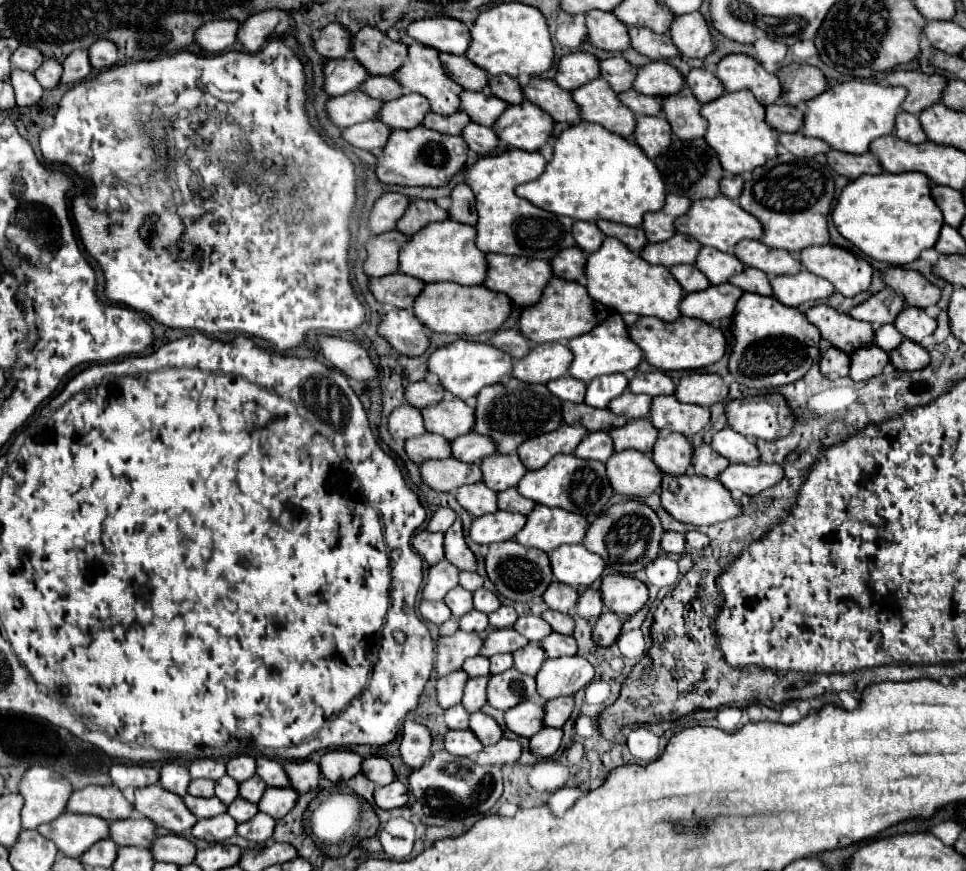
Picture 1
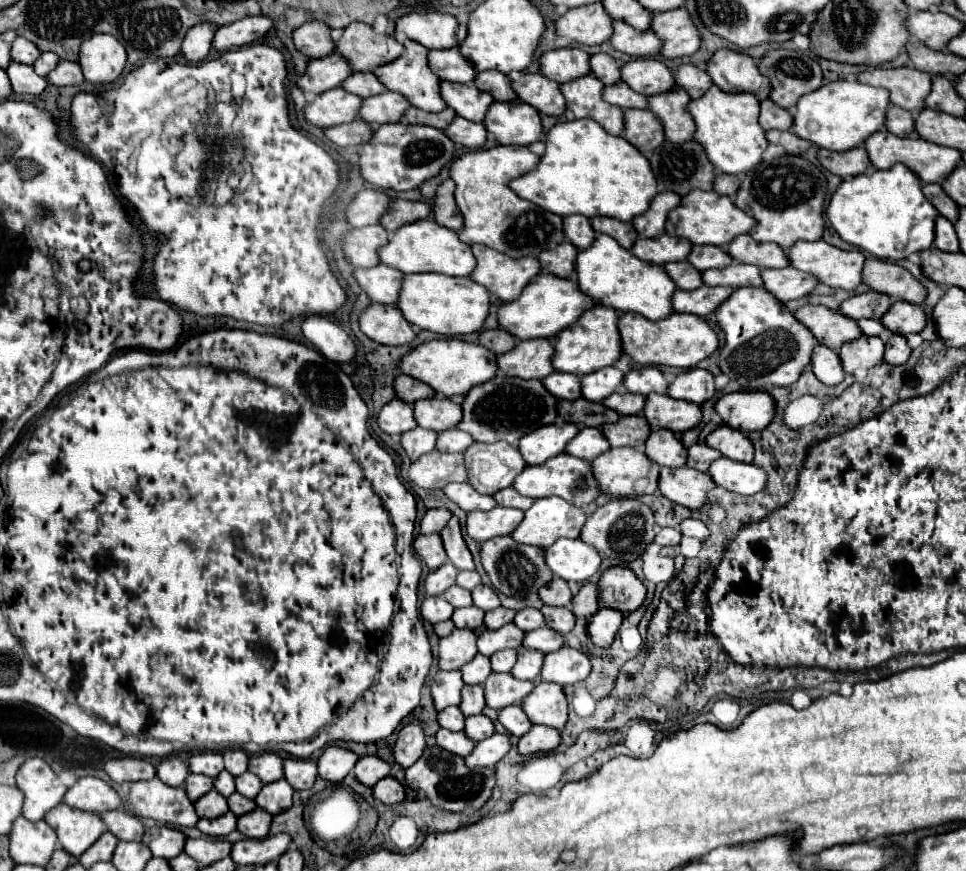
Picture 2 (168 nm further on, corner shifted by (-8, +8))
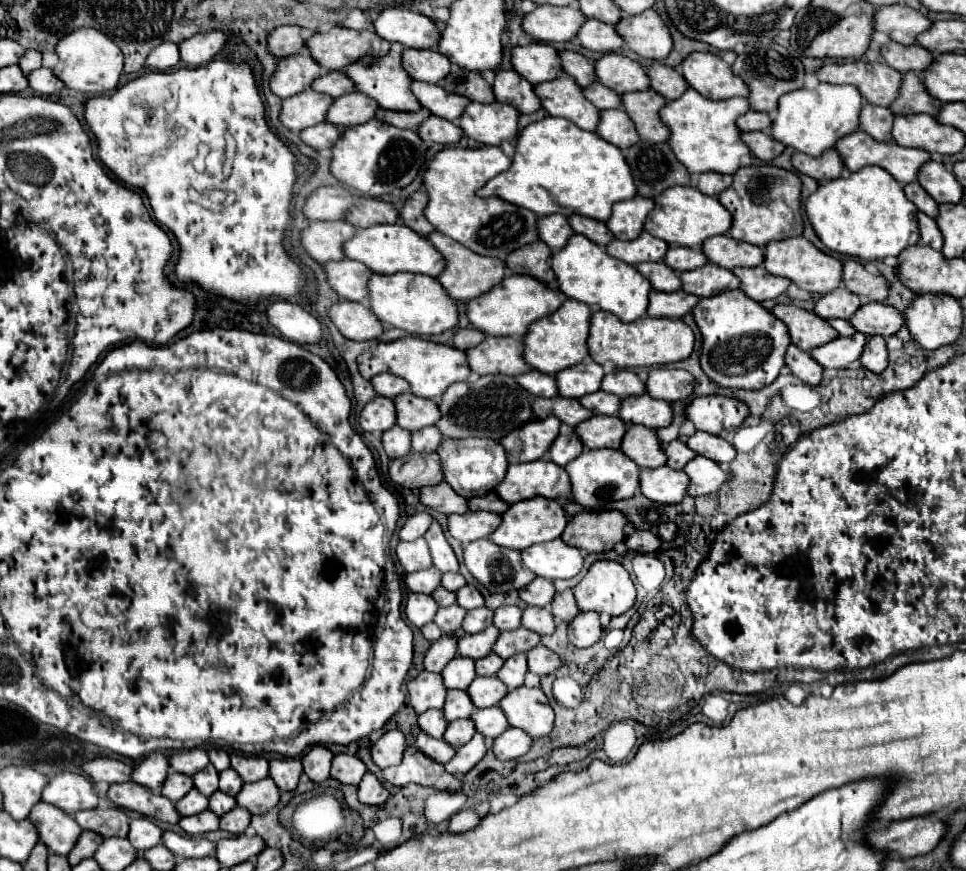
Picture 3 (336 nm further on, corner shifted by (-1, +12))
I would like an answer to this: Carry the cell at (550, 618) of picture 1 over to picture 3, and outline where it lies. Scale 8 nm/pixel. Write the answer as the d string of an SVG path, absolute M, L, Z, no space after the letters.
M527 606L521 616L521 626L525 626L531 632L537 632L537 634L553 634L555 618L553 618L553 614L549 614L547 608Z

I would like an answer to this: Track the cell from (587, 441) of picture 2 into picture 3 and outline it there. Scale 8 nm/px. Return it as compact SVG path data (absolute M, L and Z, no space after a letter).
M573 432L569 436L559 436L551 448L549 448L549 458L557 464L557 466L567 466L567 462L571 462L573 458L577 458L577 454L583 452L581 442L577 442L577 438L573 438Z

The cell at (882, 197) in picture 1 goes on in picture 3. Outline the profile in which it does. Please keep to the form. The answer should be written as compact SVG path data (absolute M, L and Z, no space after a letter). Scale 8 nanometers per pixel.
M865 166L859 172L819 184L803 208L819 240L839 254L871 262L899 256L901 250L919 242L917 206L905 198L903 186L877 166Z

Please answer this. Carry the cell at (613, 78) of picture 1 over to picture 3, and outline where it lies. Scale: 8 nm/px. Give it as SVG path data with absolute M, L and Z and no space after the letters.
M563 50L563 52L557 52L557 54L559 54L559 60L561 60L563 72L567 72L581 88L595 82L593 64L585 56L581 56L579 52L571 52L571 50Z

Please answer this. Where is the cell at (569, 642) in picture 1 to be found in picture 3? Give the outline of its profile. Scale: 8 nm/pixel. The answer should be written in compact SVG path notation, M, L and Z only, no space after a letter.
M523 626L521 628L515 628L515 630L507 630L507 632L501 632L499 638L495 640L493 644L493 652L497 656L501 656L503 660L511 658L513 654L519 654L519 652L527 652L531 650L533 646L539 644L539 636L533 634L531 630L525 630Z

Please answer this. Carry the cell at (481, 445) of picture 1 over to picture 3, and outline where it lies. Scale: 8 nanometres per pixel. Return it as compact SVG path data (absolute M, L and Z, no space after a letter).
M427 426L423 430L417 430L411 434L411 448L415 452L435 452L441 444L441 434L437 434L435 426Z

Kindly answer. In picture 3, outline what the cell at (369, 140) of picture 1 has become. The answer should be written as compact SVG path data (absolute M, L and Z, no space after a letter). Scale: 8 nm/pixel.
M321 122L317 126L311 126L299 132L299 138L315 150L331 148L339 136L341 136L341 130L337 130L337 126L329 126L329 122Z

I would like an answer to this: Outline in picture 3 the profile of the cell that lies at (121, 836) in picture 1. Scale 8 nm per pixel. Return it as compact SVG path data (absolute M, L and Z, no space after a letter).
M121 808L79 810L73 814L73 818L83 830L93 830L105 838L107 836L127 838L127 832L129 832L129 818Z

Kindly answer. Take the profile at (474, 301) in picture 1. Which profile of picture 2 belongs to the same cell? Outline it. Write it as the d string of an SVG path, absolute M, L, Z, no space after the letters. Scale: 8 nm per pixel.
M408 274L396 306L404 312L404 318L418 328L444 336L462 336L482 330L482 324L488 318L490 298L492 294L468 276L456 278L444 274Z

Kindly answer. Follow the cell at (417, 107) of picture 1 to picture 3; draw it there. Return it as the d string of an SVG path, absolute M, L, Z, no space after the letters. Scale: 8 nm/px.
M349 92L333 100L333 104L327 110L325 122L335 124L337 128L349 128L369 122L375 116L375 110L375 102L369 102L369 98L365 98L363 94Z

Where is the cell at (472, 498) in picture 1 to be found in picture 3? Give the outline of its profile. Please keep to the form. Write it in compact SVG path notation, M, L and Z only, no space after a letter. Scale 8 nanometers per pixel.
M439 482L437 486L421 488L419 490L419 500L421 500L423 506L445 512L447 516L467 512L467 498L459 496L447 482Z

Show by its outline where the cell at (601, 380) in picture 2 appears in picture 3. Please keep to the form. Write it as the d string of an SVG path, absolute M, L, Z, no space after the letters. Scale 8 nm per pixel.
M583 360L577 366L565 368L555 374L559 396L563 398L581 398L585 394L597 392L603 378L603 368L595 362Z

